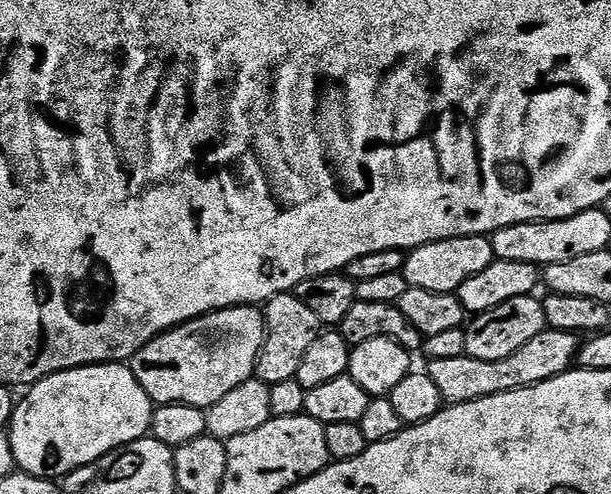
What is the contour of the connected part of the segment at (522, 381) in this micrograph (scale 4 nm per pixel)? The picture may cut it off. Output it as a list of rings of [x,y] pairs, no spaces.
[[[545,330],[533,341],[521,345],[517,353],[509,353],[501,361],[477,361],[472,355],[461,357],[445,357],[430,360],[425,373],[433,377],[437,389],[441,389],[444,404],[454,405],[477,401],[481,397],[493,397],[497,393],[509,393],[517,389],[535,387],[539,383],[549,381],[553,377],[563,375],[572,370],[581,346],[580,336],[568,331]]]

